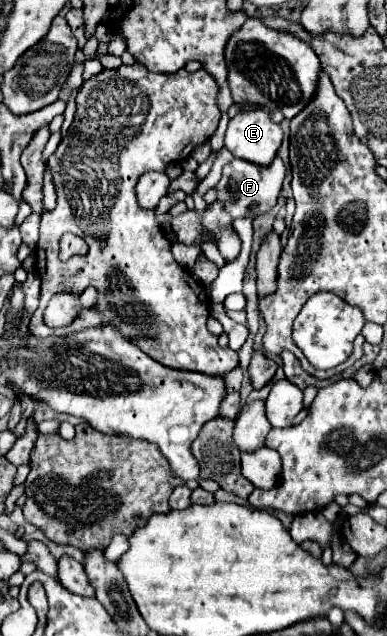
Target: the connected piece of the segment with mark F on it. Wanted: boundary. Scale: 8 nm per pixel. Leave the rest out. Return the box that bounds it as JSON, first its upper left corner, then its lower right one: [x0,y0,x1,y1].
[215,158,285,222]

